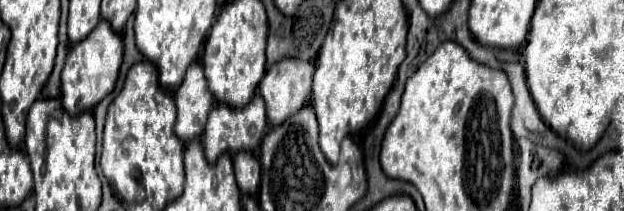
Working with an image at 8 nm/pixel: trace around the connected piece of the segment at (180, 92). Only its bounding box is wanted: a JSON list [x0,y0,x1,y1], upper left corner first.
[175,63,213,143]

